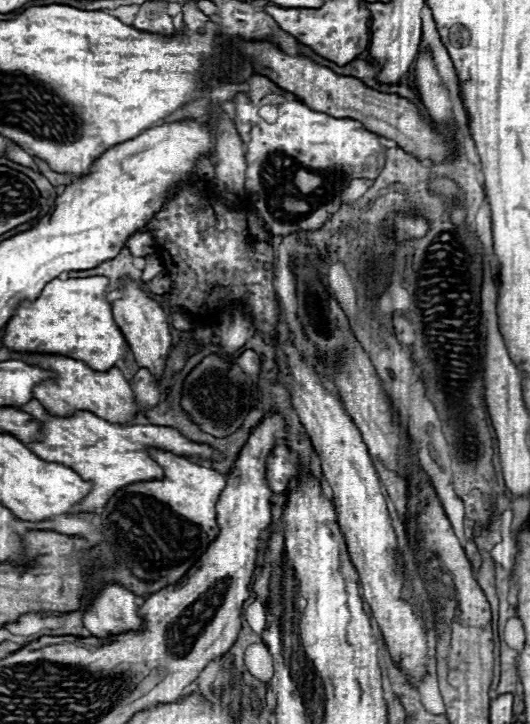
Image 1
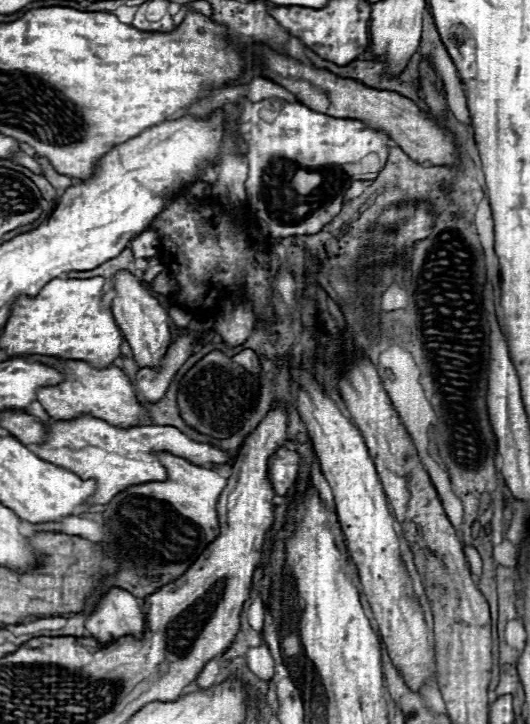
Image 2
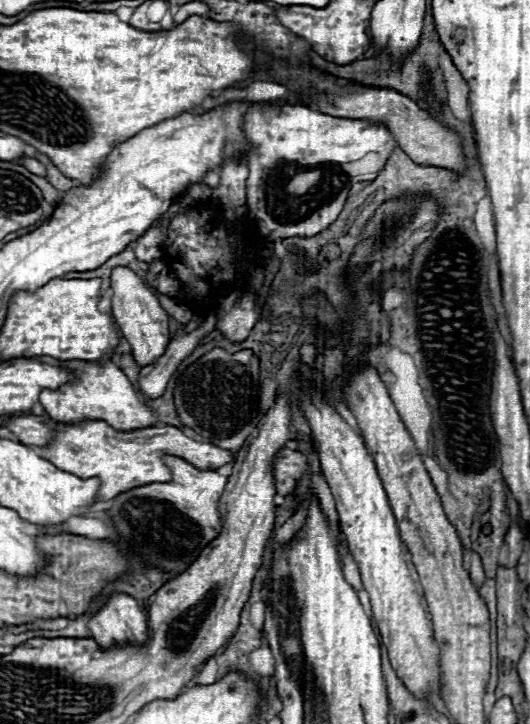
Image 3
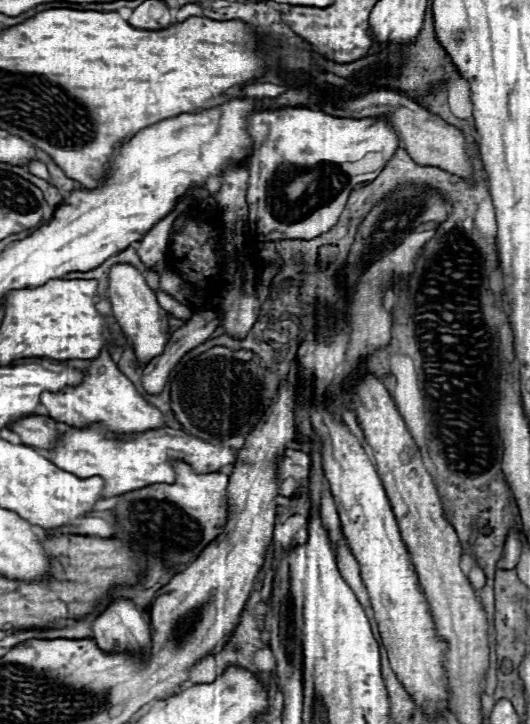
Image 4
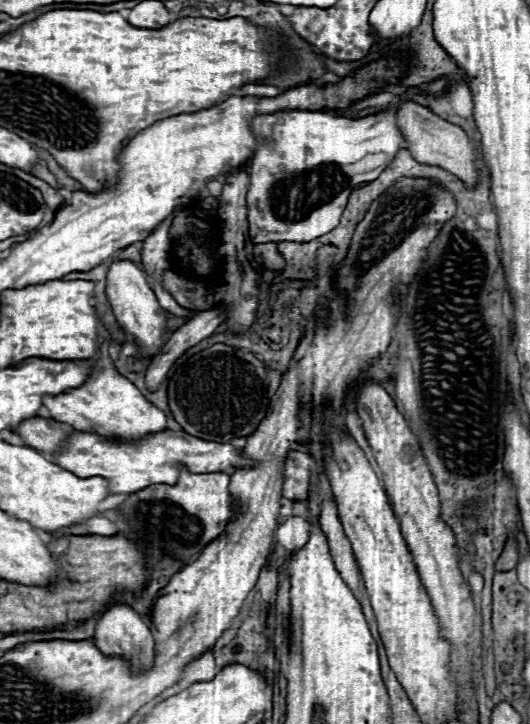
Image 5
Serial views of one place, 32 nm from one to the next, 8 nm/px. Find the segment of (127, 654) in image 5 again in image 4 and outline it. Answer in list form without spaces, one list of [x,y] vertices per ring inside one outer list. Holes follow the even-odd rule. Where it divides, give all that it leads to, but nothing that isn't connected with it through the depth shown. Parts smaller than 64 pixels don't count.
[[[112,598],[94,618],[92,632],[92,638],[104,652],[148,650],[152,642],[144,614],[128,598]]]

